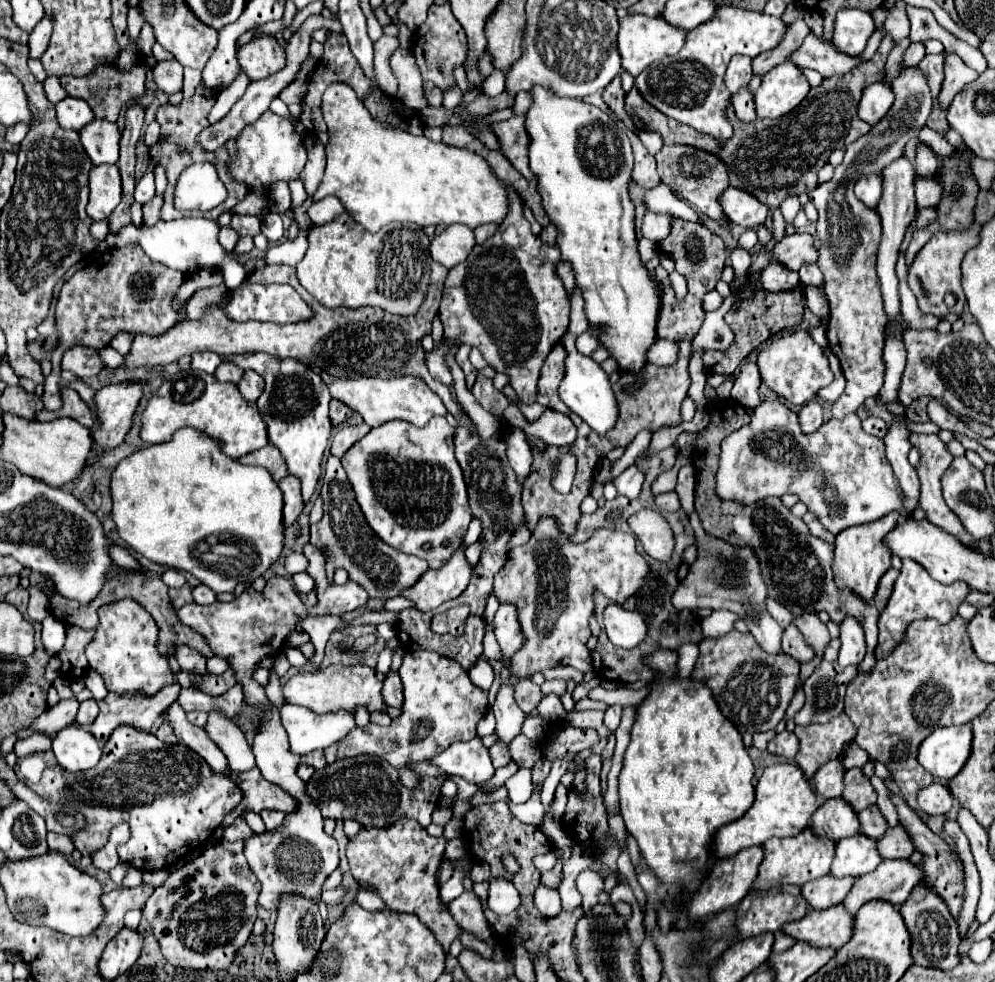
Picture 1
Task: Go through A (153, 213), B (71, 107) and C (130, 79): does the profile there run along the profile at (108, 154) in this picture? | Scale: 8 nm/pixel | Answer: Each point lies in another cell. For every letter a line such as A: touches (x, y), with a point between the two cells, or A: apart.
A: apart
B: touches (85, 124)
C: touches (104, 119)

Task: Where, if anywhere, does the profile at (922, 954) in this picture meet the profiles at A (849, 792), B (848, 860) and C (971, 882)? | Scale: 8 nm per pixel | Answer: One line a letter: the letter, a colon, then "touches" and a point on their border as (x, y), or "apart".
A: apart
B: apart
C: touches (958, 929)

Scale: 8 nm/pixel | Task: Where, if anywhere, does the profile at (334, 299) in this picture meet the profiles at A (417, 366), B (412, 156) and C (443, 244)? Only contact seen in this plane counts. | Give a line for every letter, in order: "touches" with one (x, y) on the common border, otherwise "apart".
A: touches (364, 305)
B: touches (383, 226)
C: touches (430, 252)

